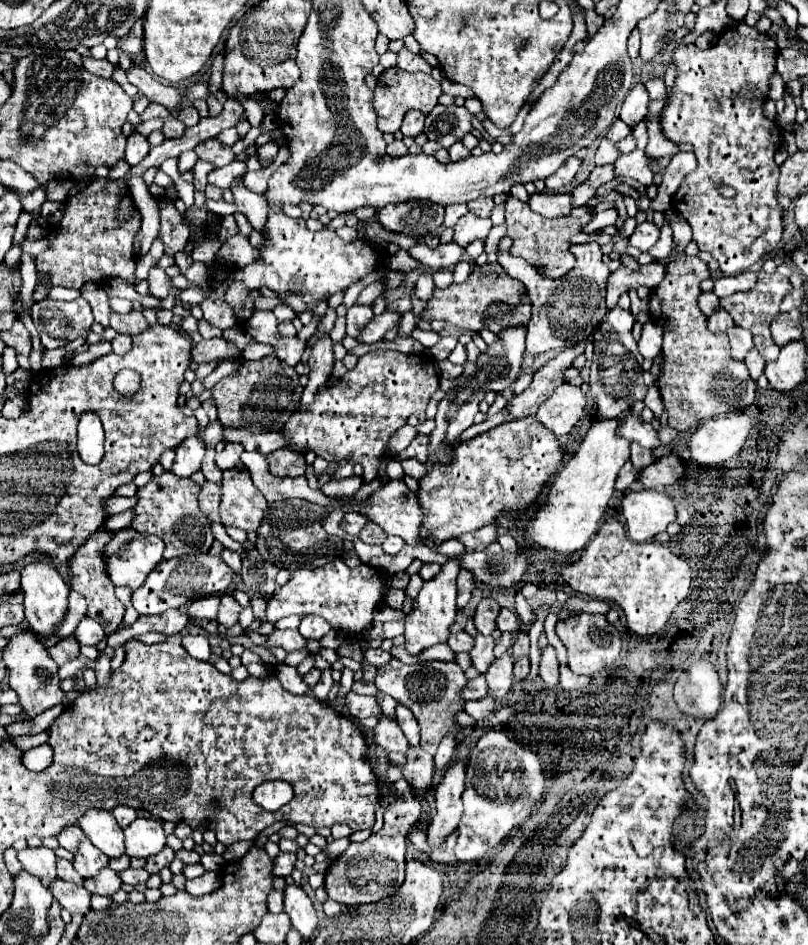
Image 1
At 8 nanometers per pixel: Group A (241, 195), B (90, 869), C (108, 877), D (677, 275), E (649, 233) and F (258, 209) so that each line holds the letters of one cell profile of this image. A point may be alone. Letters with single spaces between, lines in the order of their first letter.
A F
B
C
D
E

